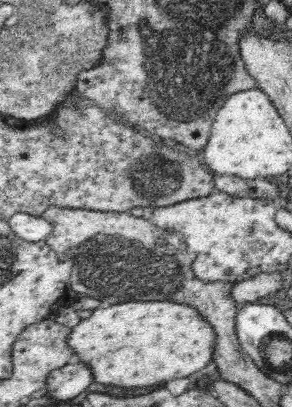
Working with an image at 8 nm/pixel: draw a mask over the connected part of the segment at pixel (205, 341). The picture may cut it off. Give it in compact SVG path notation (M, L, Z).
M129 301L112 304L107 308L96 308L87 319L69 330L67 345L75 351L79 362L93 368L95 382L115 384L123 388L145 388L191 376L203 369L212 359L215 348L215 329L193 305L173 301Z

